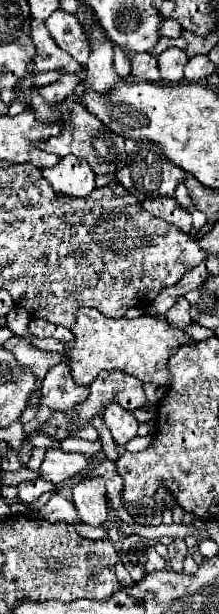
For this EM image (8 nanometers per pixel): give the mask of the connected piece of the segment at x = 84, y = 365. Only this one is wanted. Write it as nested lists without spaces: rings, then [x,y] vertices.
[[[81,307],[75,315],[77,319],[71,327],[75,339],[65,345],[65,351],[71,375],[79,385],[91,385],[103,369],[119,369],[141,379],[143,383],[167,385],[169,353],[181,345],[195,345],[191,337],[187,337],[181,329],[173,329],[165,319],[147,315],[141,315],[137,319],[111,319],[91,307]]]

